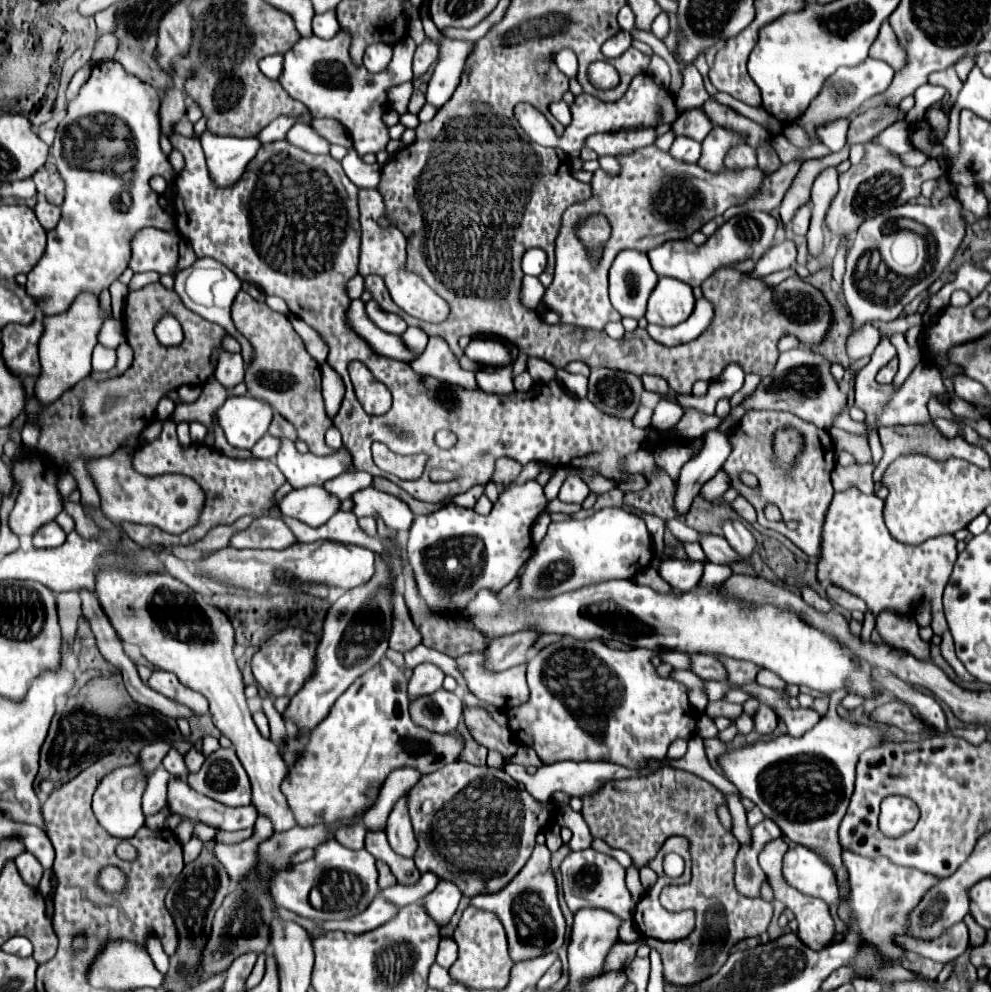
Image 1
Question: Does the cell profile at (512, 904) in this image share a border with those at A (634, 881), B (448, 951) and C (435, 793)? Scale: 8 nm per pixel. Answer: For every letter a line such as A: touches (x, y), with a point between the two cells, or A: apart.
A: apart
B: apart
C: touches (510, 880)

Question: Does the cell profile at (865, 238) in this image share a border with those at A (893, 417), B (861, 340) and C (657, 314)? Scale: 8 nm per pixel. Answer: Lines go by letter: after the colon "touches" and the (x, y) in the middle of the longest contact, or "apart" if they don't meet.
A: touches (886, 322)
B: touches (863, 323)
C: apart

